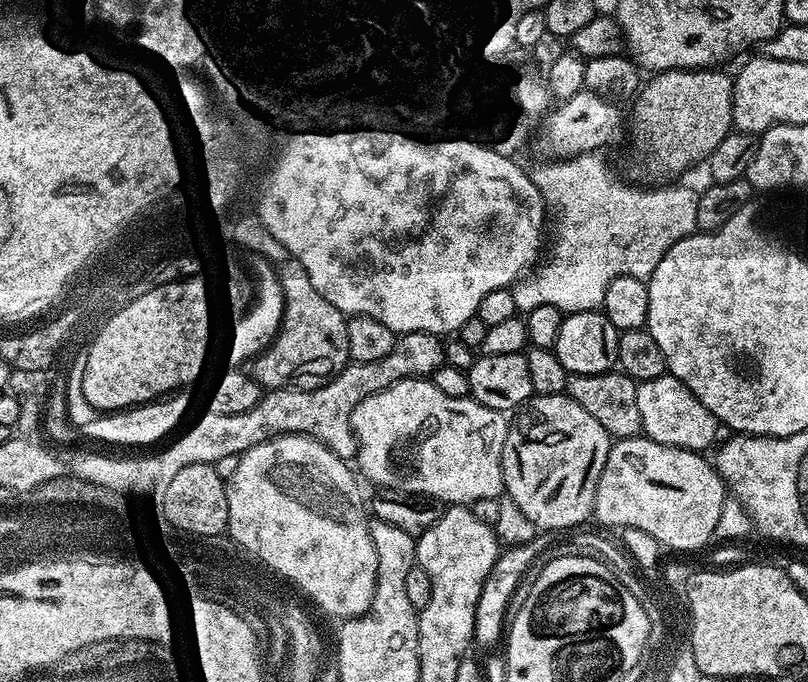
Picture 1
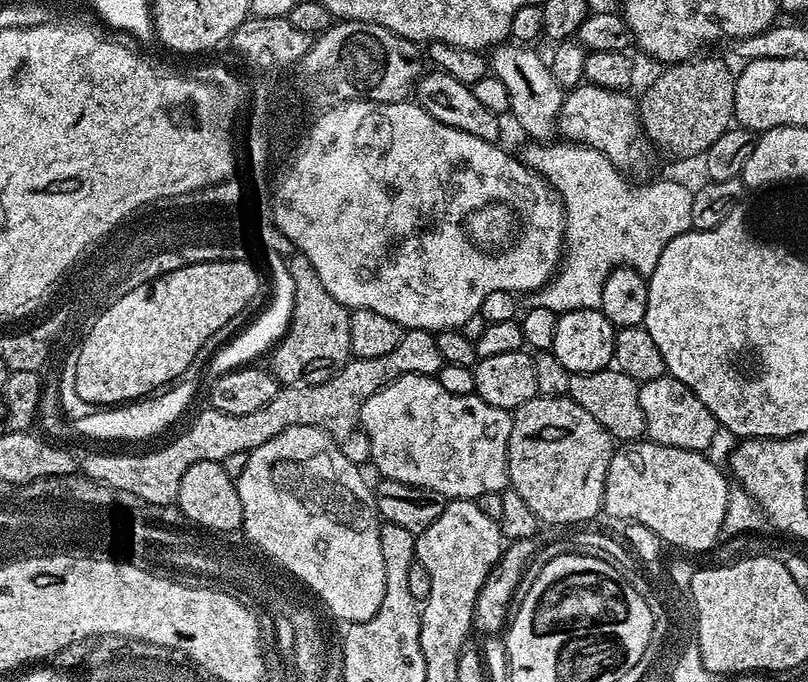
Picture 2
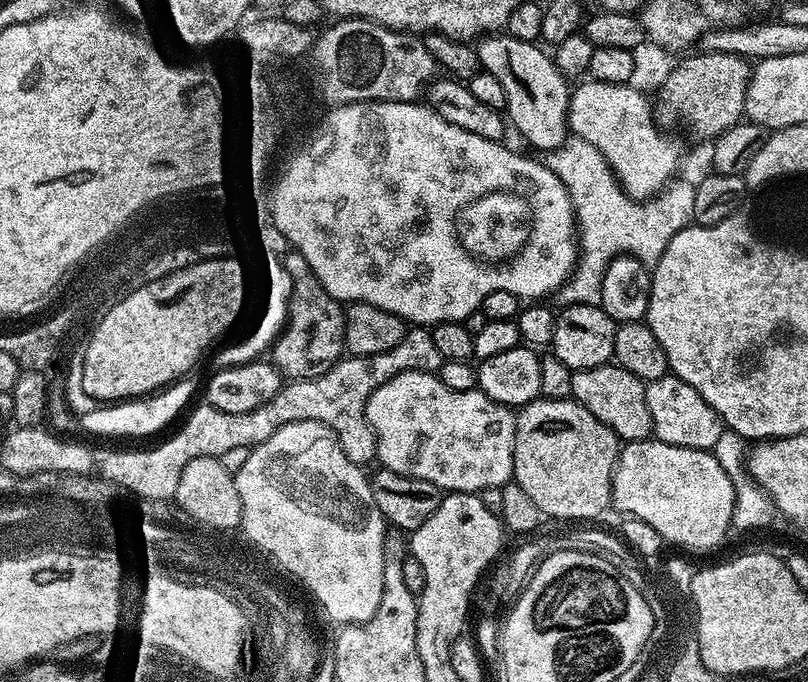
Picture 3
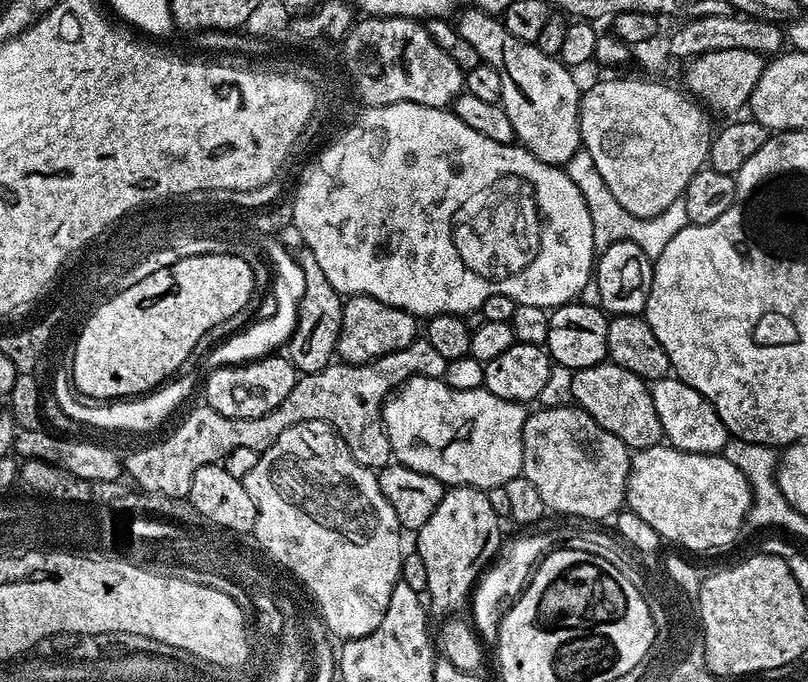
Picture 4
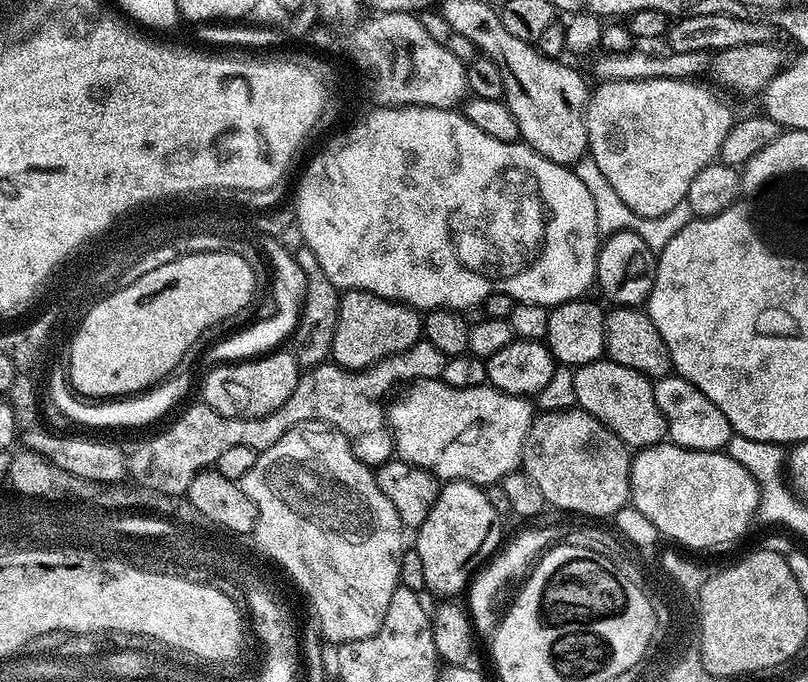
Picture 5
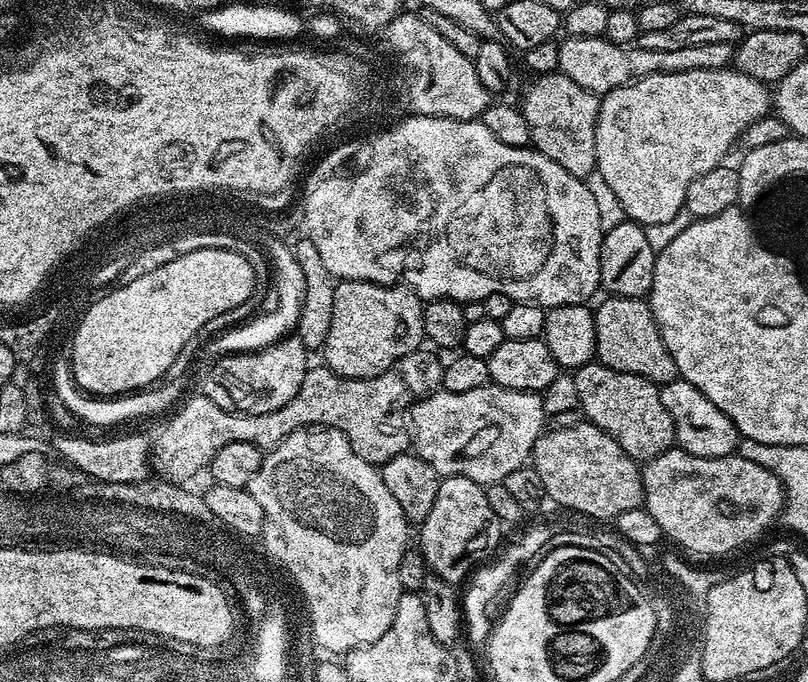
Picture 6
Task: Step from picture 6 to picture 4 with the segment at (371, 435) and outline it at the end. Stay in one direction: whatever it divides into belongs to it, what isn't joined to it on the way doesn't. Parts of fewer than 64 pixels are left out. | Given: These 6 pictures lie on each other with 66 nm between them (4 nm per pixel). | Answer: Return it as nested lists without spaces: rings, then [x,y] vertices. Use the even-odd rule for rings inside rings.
[[[417,338],[397,352],[369,360],[367,364],[333,362],[317,372],[305,372],[297,379],[294,390],[282,398],[282,402],[270,414],[262,418],[226,418],[218,410],[207,406],[196,408],[161,444],[140,448],[123,461],[125,473],[132,475],[137,489],[156,492],[178,499],[183,497],[186,486],[194,478],[194,470],[207,464],[218,464],[230,454],[230,450],[245,448],[264,452],[286,430],[307,420],[329,424],[346,442],[350,454],[362,466],[379,470],[393,463],[394,457],[388,436],[384,432],[382,408],[393,391],[415,376],[443,377],[448,360],[430,346],[430,342]]]

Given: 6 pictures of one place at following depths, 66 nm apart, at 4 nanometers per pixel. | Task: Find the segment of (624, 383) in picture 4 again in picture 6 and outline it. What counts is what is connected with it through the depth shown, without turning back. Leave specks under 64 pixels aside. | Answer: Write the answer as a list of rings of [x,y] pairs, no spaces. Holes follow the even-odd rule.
[[[593,362],[575,369],[574,386],[578,386],[579,411],[585,412],[587,423],[598,426],[631,460],[647,462],[655,456],[669,451],[676,444],[674,422],[662,406],[662,398],[657,385],[638,374],[626,374],[605,364]]]

